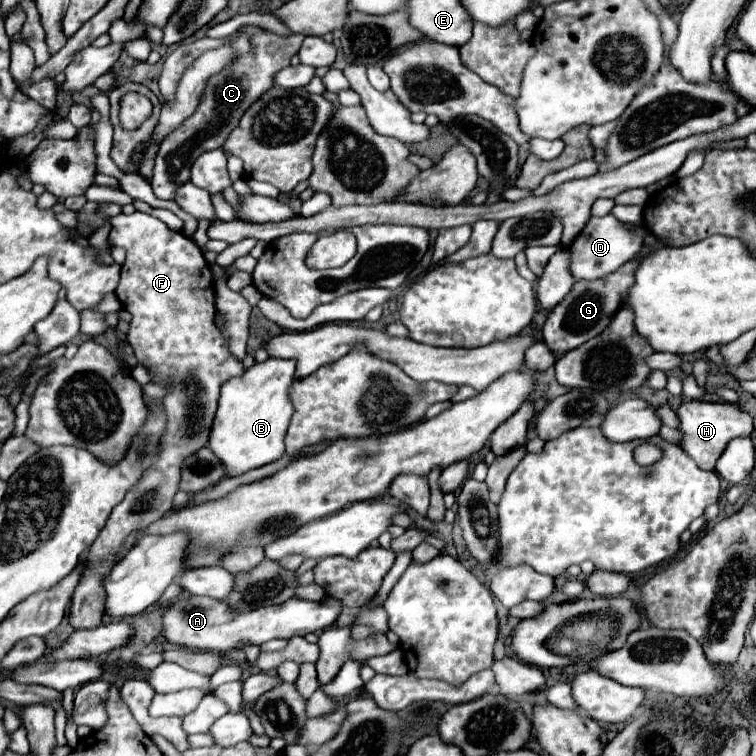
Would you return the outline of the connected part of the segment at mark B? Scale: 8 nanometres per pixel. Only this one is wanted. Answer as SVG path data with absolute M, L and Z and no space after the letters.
M268 357L262 363L254 363L242 375L230 377L222 385L220 403L218 403L218 411L216 411L216 419L212 425L212 435L210 435L208 447L224 463L226 477L242 475L244 471L262 467L264 463L272 463L272 461L280 459L280 455L284 455L284 435L286 435L286 429L294 415L294 405L290 399L290 387L294 381L296 381L296 367L292 361L280 359L280 357Z

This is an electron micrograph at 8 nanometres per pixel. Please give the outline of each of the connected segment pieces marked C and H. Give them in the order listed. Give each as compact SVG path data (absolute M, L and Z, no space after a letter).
M262 31L256 35L256 51L252 55L244 55L244 59L238 59L232 67L226 67L212 83L208 83L208 91L204 93L204 99L200 107L196 109L196 115L192 119L184 121L168 139L164 139L162 149L158 149L154 159L154 175L152 175L152 189L154 195L160 199L174 199L176 189L190 181L188 167L208 149L222 147L224 139L230 135L230 131L240 121L240 115L274 83L276 71L290 65L290 59L298 53L302 35L292 37L280 37L270 31Z
M702 400L684 401L678 409L676 409L680 427L678 431L682 433L680 439L680 447L684 453L688 453L698 467L702 469L714 469L718 457L722 455L722 451L726 449L728 441L738 437L738 435L750 435L752 433L752 417L746 411L740 411L738 405L729 402L706 402Z

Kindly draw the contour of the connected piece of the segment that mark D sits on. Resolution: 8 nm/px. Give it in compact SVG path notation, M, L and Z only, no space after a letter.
M614 215L604 217L590 217L588 225L580 235L570 243L570 273L574 281L594 281L614 273L624 263L632 261L634 257L644 253L644 229L626 229Z

